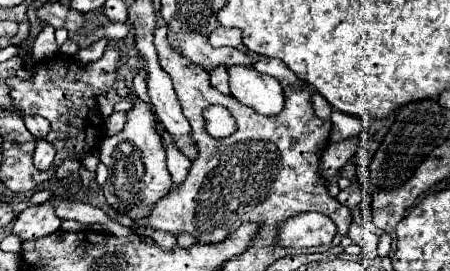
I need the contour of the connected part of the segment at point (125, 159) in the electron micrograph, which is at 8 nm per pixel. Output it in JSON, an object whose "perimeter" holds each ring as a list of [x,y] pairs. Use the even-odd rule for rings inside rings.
{"perimeter":[[[133,98],[133,108],[127,112],[127,124],[125,128],[103,140],[99,150],[99,160],[107,166],[109,178],[103,186],[103,194],[107,198],[107,204],[119,212],[129,216],[133,222],[143,220],[149,216],[153,204],[161,200],[161,196],[167,196],[171,190],[171,174],[165,166],[165,150],[161,136],[155,130],[155,114],[149,104],[141,102],[139,98]]]}

